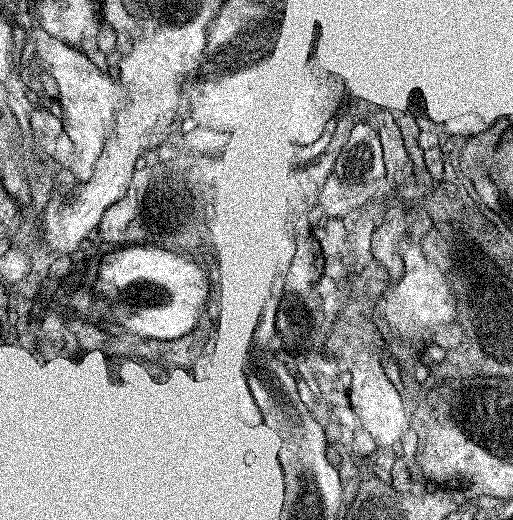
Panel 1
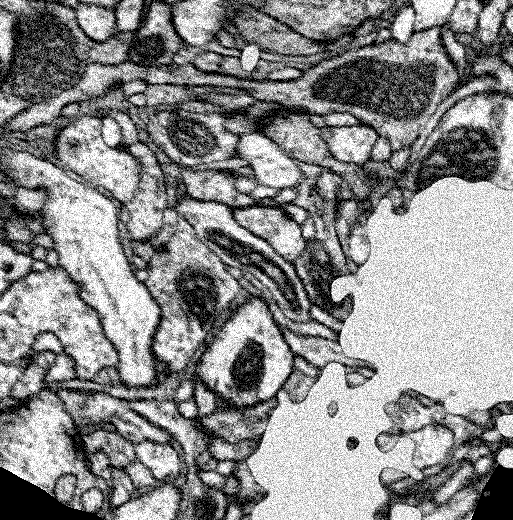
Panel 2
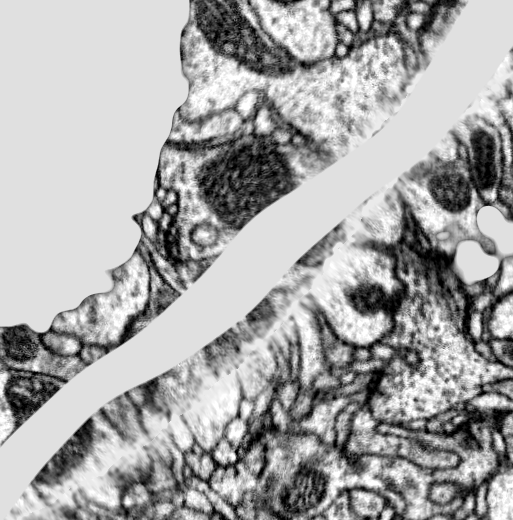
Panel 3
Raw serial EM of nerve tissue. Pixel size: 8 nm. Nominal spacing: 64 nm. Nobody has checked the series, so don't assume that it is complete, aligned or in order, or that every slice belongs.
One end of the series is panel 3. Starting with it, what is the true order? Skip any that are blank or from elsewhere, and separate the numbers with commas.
3, 1, 2

